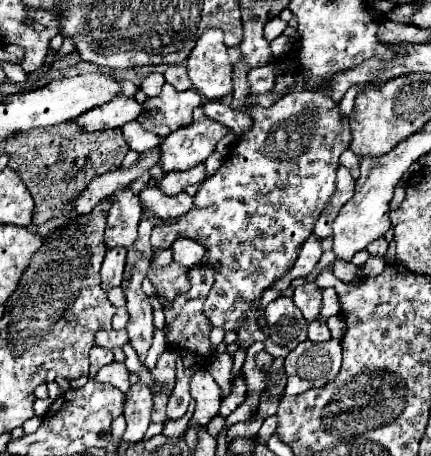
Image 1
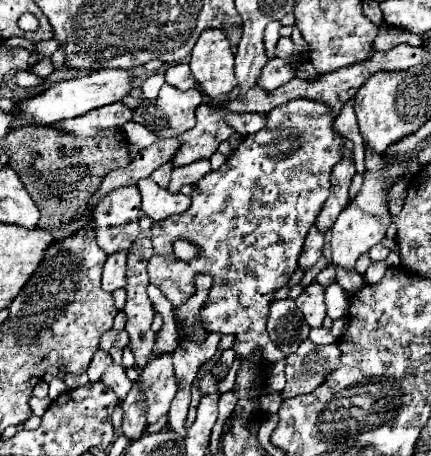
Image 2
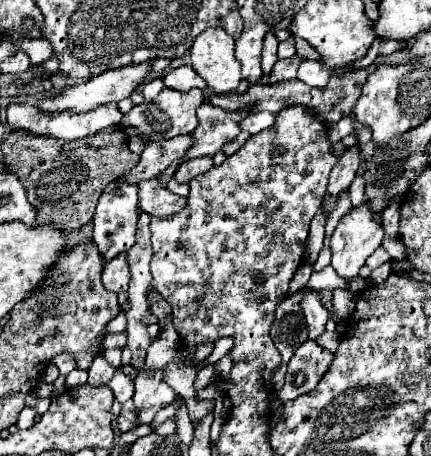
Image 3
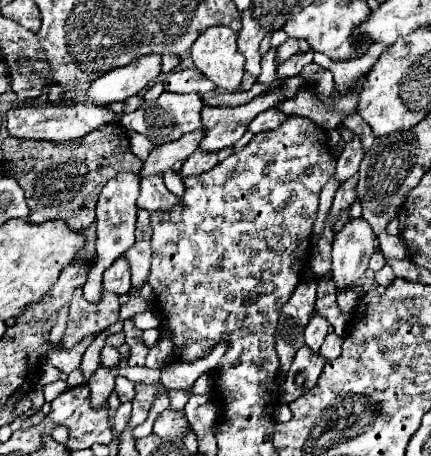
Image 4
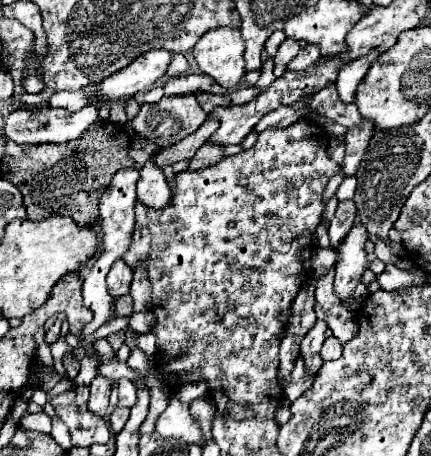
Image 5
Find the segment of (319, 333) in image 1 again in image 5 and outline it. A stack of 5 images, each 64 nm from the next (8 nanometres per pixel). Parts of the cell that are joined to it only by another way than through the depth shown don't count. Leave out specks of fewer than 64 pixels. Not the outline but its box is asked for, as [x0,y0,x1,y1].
[320,338,342,360]

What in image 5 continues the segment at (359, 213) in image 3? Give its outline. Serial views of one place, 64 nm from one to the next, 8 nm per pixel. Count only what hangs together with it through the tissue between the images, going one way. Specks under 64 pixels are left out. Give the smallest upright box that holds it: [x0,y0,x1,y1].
[334,224,368,302]

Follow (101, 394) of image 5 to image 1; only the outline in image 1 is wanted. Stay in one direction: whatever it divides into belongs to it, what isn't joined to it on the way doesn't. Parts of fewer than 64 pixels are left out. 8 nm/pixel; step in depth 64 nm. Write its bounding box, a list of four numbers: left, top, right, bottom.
[88,346,114,378]

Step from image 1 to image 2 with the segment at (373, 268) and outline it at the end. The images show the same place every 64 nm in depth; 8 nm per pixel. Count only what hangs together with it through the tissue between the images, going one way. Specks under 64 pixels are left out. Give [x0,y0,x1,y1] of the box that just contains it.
[364,262,388,284]

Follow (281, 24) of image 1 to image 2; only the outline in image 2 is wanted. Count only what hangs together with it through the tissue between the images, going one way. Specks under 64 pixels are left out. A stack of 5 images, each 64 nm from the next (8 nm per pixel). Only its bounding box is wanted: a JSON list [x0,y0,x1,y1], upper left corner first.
[264,22,280,60]

